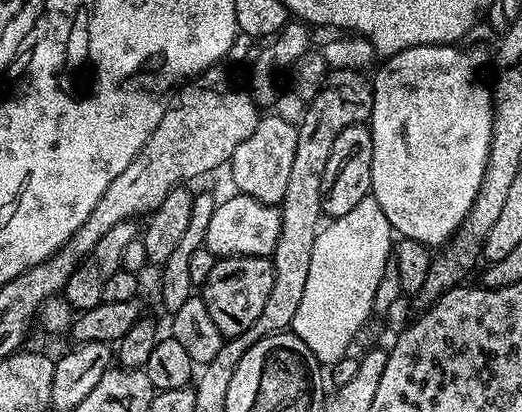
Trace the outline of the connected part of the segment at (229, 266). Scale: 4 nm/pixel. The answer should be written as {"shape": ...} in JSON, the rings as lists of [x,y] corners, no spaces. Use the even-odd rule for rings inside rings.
{"shape":[[[227,256],[215,259],[212,274],[208,274],[200,295],[212,322],[216,322],[216,330],[220,330],[224,338],[244,334],[244,330],[248,330],[248,326],[260,318],[260,310],[264,310],[264,302],[268,302],[268,294],[272,290],[273,277],[273,263],[264,256]]]}

